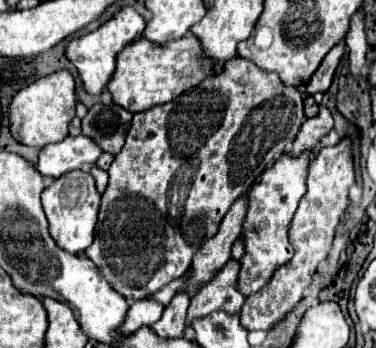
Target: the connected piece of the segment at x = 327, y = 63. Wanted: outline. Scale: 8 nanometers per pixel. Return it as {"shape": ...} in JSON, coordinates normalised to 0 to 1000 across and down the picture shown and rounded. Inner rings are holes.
{"shape":[[[918,115],[902,121],[891,132],[891,144],[880,144],[880,155],[870,155],[870,167],[859,167],[848,201],[827,218],[827,236],[816,236],[816,247],[811,247],[811,264],[816,270],[832,276],[843,264],[864,264],[880,247],[886,218],[891,218],[891,201],[902,190],[912,155],[918,155]]]}

